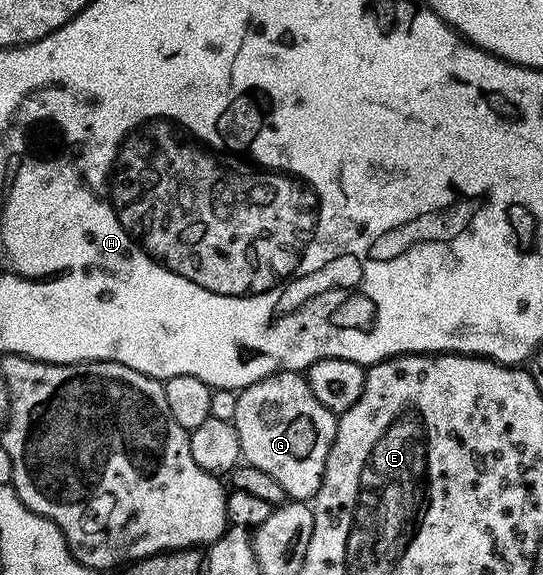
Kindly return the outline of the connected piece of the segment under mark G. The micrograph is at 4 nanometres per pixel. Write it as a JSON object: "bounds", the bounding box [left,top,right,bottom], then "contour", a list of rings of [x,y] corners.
{"bounds":[232,371,337,501],"contour":[[[275,371],[236,396],[232,423],[238,429],[243,462],[270,473],[292,501],[311,501],[322,483],[326,457],[336,432],[337,412],[326,409],[299,371]]]}

